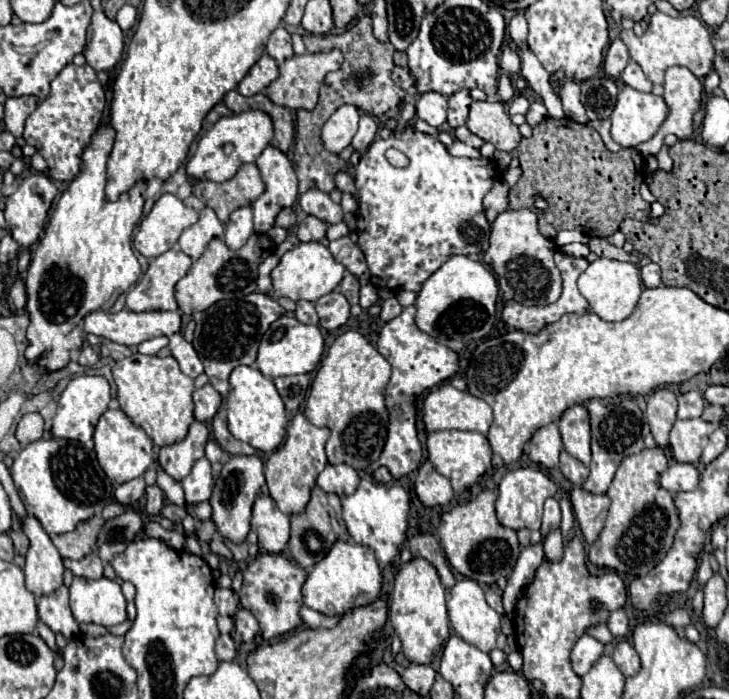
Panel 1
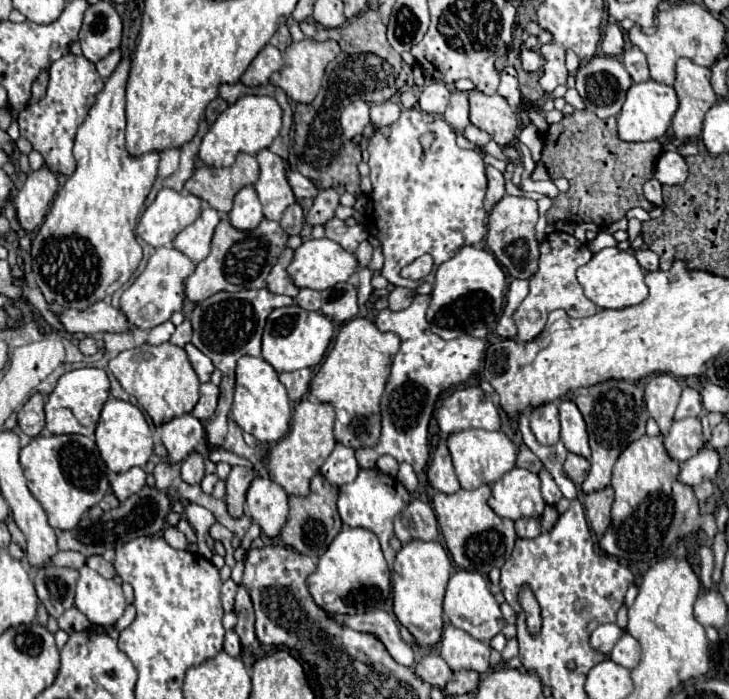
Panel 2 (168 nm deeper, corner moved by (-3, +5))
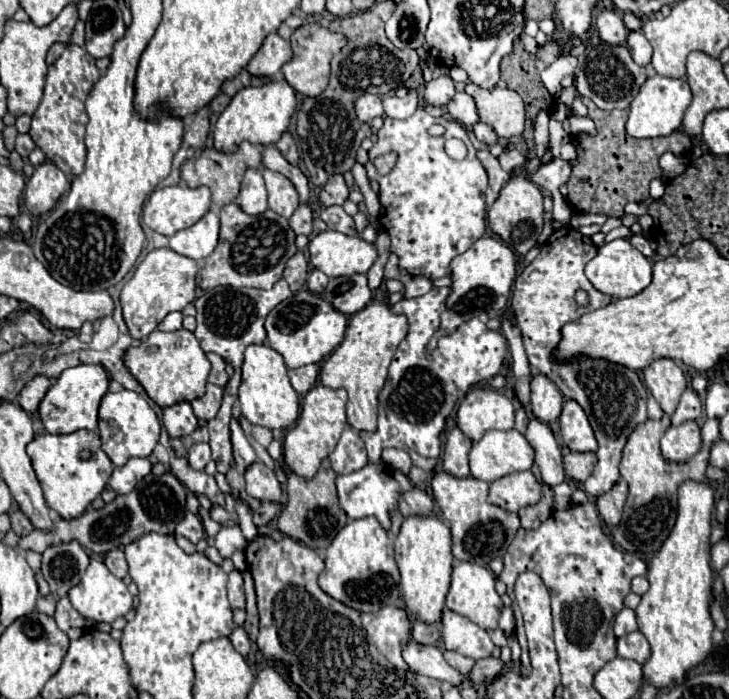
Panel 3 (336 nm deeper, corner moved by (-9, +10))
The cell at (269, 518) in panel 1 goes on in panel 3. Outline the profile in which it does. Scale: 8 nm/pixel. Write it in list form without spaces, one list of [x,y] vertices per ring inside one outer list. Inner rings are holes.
[[[255,462],[247,468],[245,472],[245,490],[249,496],[263,500],[263,502],[277,502],[281,506],[285,506],[287,502],[287,492],[281,486],[281,482],[277,480],[277,474],[273,470],[269,470],[265,464]]]

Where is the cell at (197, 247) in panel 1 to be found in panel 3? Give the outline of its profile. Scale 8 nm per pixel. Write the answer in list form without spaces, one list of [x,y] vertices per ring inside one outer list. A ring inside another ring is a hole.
[[[209,210],[197,224],[179,230],[175,236],[171,236],[169,248],[187,258],[203,260],[215,250],[217,238],[219,238],[219,214]]]

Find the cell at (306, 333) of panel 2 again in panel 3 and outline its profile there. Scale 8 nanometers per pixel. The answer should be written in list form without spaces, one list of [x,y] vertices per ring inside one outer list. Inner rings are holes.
[[[299,290],[293,298],[283,300],[267,314],[265,330],[269,346],[285,358],[287,368],[301,368],[307,364],[321,362],[341,344],[347,330],[347,318],[345,314],[333,310],[333,306],[325,302],[319,294]]]

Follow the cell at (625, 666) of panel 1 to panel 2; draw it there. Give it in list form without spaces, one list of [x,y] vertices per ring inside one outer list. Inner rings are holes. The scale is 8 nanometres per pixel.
[[[625,633],[623,639],[619,639],[619,643],[615,643],[609,659],[627,667],[627,669],[635,669],[639,663],[639,655],[641,655],[639,641],[633,639],[629,633]]]

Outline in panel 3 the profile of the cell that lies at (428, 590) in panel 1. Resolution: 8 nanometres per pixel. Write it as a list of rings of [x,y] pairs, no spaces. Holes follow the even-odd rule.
[[[437,516],[405,518],[401,532],[395,540],[395,562],[401,572],[401,594],[409,616],[425,624],[439,624],[445,608],[445,596],[449,592],[453,564],[451,532],[443,524],[443,520]]]

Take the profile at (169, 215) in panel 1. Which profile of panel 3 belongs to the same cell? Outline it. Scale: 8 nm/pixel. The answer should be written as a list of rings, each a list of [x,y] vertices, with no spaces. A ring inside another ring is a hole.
[[[185,184],[157,188],[143,208],[143,222],[163,236],[173,236],[193,226],[209,206],[211,192],[205,186],[195,190]]]

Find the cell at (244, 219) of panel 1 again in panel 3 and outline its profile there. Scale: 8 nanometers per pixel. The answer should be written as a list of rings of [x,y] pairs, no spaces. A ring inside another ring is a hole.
[[[249,168],[245,172],[245,178],[241,182],[241,192],[237,196],[237,204],[241,206],[241,210],[245,210],[245,214],[251,216],[257,216],[267,210],[267,190],[259,170]]]

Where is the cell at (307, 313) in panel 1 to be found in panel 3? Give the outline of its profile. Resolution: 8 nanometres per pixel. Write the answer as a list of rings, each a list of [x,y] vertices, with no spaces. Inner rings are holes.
[[[313,270],[309,280],[307,280],[307,290],[313,294],[323,294],[327,282],[329,282],[329,278],[321,270]]]

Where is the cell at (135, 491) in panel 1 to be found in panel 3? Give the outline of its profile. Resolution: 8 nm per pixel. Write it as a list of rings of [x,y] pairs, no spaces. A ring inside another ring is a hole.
[[[131,458],[125,466],[115,468],[109,480],[109,486],[117,494],[129,494],[133,486],[151,472],[151,462],[147,458]]]

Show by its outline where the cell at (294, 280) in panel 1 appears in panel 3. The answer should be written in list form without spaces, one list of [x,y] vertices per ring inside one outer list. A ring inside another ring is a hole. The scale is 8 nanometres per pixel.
[[[337,230],[319,232],[309,242],[309,264],[311,264],[311,268],[325,272],[329,278],[349,276],[349,274],[365,274],[373,266],[375,258],[377,258],[377,250],[373,244],[367,244],[363,238],[345,236]]]

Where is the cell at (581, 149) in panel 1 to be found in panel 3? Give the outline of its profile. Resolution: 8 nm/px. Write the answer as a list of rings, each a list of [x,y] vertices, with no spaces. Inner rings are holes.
[[[581,98],[589,108],[589,118],[595,122],[597,134],[577,134],[573,144],[577,150],[577,162],[571,166],[571,178],[567,182],[567,202],[579,214],[605,214],[623,218],[623,208],[629,202],[643,202],[649,198],[649,184],[653,178],[661,178],[659,156],[663,152],[685,154],[691,148],[691,138],[685,132],[675,130],[669,136],[637,140],[627,136],[625,122],[627,110],[601,110],[589,98]]]

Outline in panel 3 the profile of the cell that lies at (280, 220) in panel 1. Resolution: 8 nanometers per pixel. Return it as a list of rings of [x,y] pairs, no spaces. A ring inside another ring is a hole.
[[[299,204],[297,210],[293,212],[293,216],[289,218],[289,226],[293,228],[295,234],[305,234],[309,236],[313,230],[313,216],[311,216],[311,208],[307,204]]]

